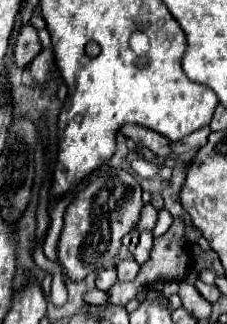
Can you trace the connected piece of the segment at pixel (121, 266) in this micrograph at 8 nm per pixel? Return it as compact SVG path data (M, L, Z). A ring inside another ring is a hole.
M124 259L124 261L116 263L116 269L118 269L118 279L120 281L134 281L140 265L134 259Z

